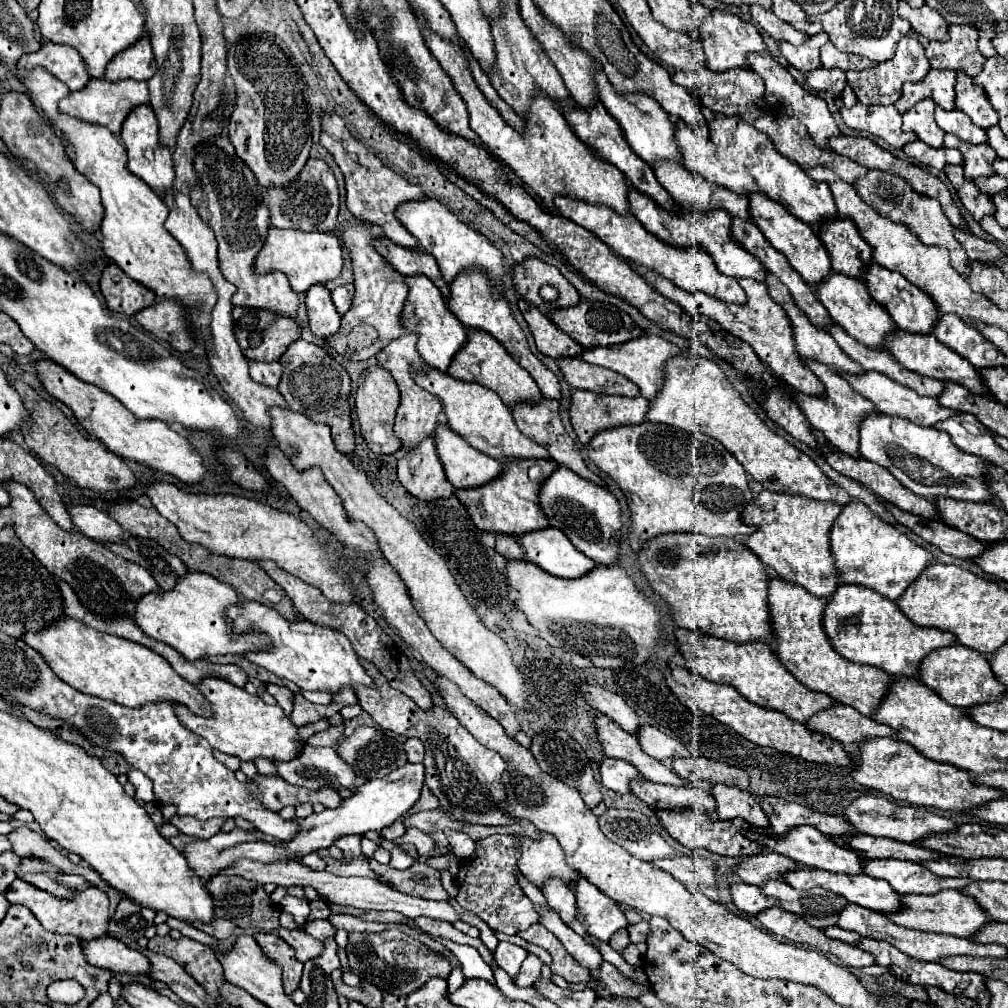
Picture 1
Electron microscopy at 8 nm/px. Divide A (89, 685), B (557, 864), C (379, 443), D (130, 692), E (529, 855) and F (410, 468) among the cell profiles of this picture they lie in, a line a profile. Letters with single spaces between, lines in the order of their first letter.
A D
B E
C
F

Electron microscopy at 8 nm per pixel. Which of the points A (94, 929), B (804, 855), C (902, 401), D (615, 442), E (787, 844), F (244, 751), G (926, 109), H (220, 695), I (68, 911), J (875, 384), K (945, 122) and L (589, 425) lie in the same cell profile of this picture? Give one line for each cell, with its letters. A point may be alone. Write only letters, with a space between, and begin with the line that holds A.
A I
B E
C J
D
F H
G
K
L

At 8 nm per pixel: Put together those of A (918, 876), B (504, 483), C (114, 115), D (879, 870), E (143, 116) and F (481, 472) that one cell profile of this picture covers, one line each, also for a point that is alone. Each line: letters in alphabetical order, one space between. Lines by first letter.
A D
B
C
E
F

